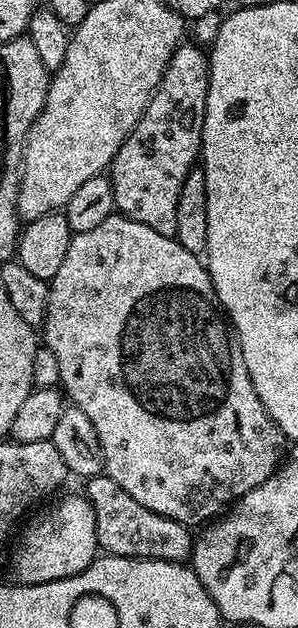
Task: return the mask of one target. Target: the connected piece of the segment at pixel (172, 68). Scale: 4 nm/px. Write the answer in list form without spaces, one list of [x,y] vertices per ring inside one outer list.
[[[187,43],[175,49],[161,82],[151,93],[149,106],[117,150],[109,169],[116,209],[166,236],[174,236],[177,230],[177,198],[181,198],[181,186],[196,167],[203,147],[209,56],[204,49],[202,52],[197,45]]]

